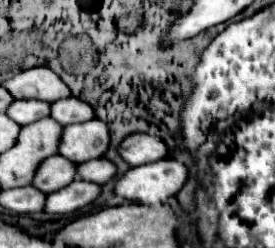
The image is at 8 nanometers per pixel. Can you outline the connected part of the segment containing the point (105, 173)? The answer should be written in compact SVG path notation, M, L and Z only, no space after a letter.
M98 158L98 160L88 160L78 166L78 176L88 182L96 184L106 184L114 178L116 166L108 158Z

